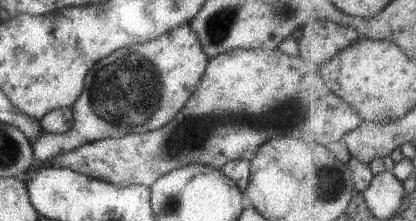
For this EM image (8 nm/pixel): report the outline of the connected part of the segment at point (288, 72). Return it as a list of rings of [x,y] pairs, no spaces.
[[[229,49],[208,59],[193,92],[167,124],[144,133],[129,133],[118,138],[109,137],[84,144],[54,156],[47,163],[35,162],[17,178],[26,184],[26,180],[41,167],[53,165],[70,168],[89,178],[118,187],[150,187],[160,176],[176,168],[196,165],[219,170],[222,164],[231,159],[250,161],[257,148],[269,138],[285,136],[327,146],[343,140],[348,132],[355,130],[363,122],[363,117],[355,108],[324,83],[317,63],[309,66],[309,62],[303,62],[298,56],[290,57],[277,50]]]

